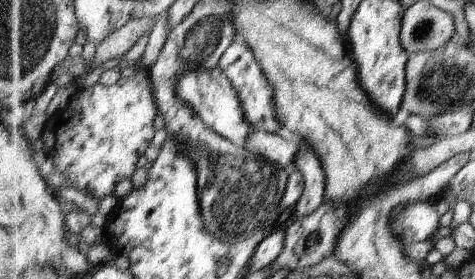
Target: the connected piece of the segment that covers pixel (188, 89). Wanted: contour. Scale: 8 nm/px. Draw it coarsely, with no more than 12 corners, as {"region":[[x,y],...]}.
{"region":[[219,65],[178,79],[176,94],[223,137],[245,146],[254,127]]}

